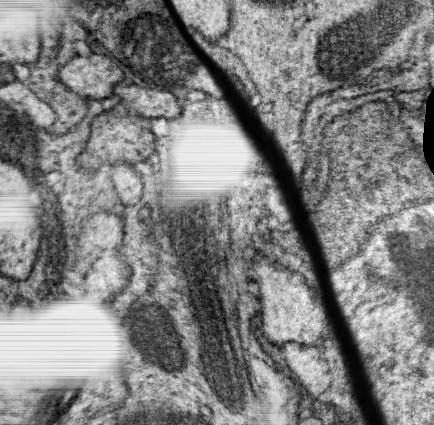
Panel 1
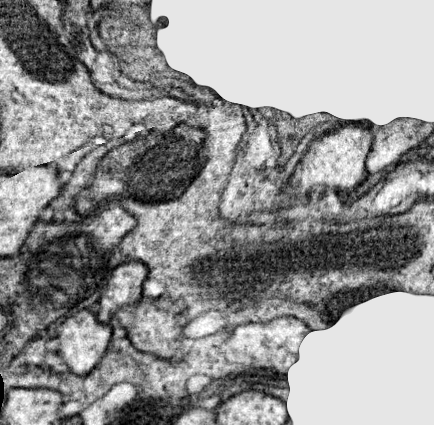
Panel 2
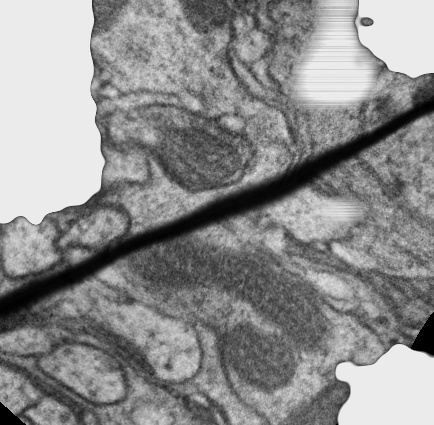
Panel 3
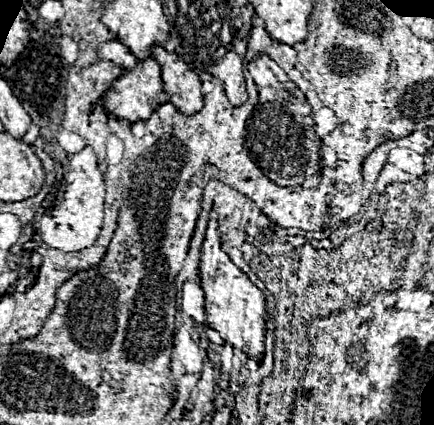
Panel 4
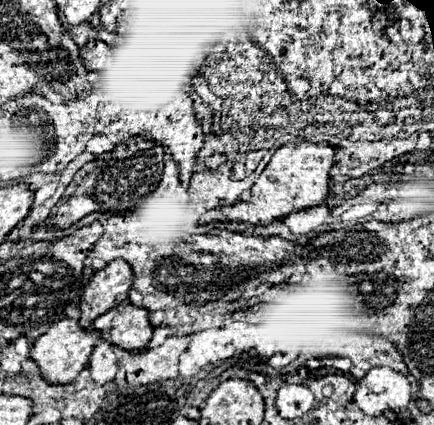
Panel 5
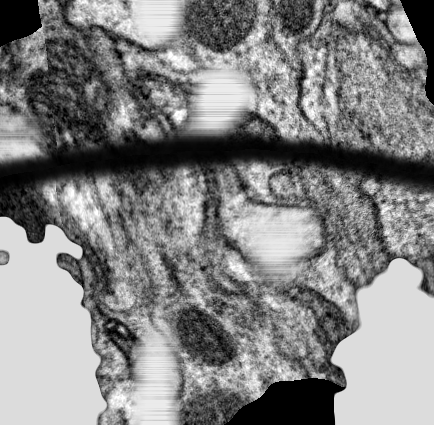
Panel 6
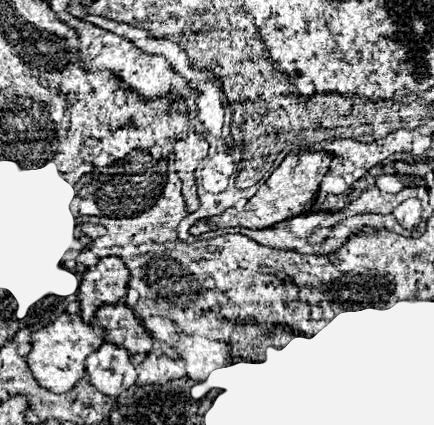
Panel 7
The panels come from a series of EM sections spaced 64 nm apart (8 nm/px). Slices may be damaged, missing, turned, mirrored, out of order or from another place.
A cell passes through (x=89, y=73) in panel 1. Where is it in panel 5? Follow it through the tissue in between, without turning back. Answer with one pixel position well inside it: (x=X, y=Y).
(x=62, y=354)

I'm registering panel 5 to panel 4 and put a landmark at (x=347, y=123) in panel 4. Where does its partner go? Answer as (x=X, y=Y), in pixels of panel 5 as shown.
(x=97, y=124)

